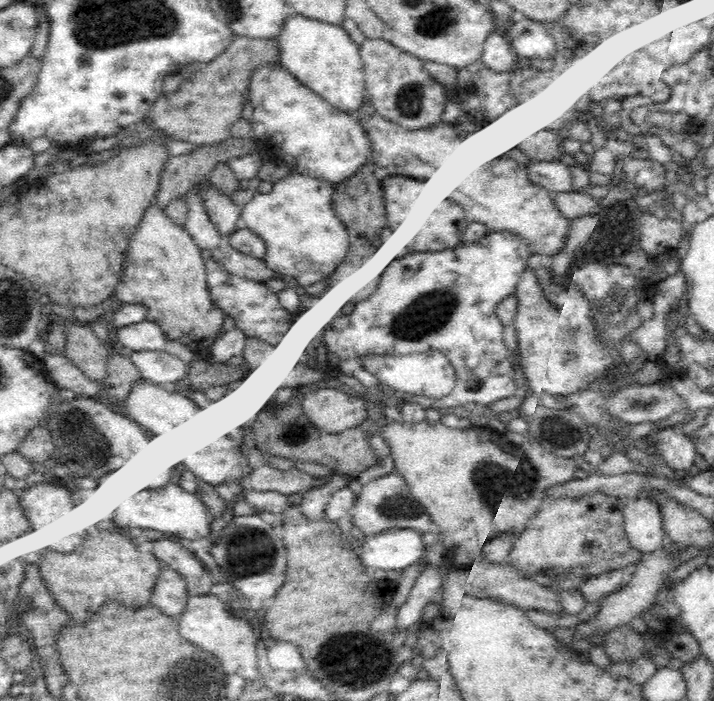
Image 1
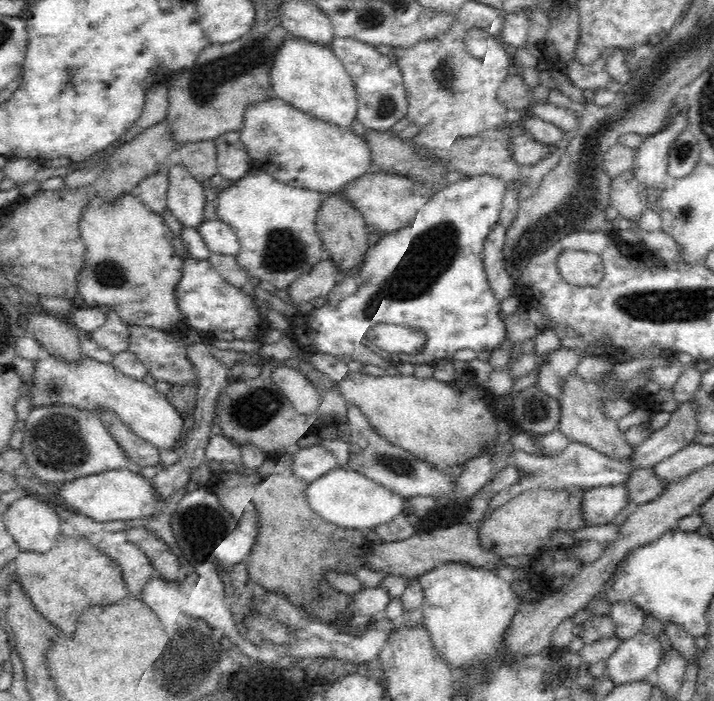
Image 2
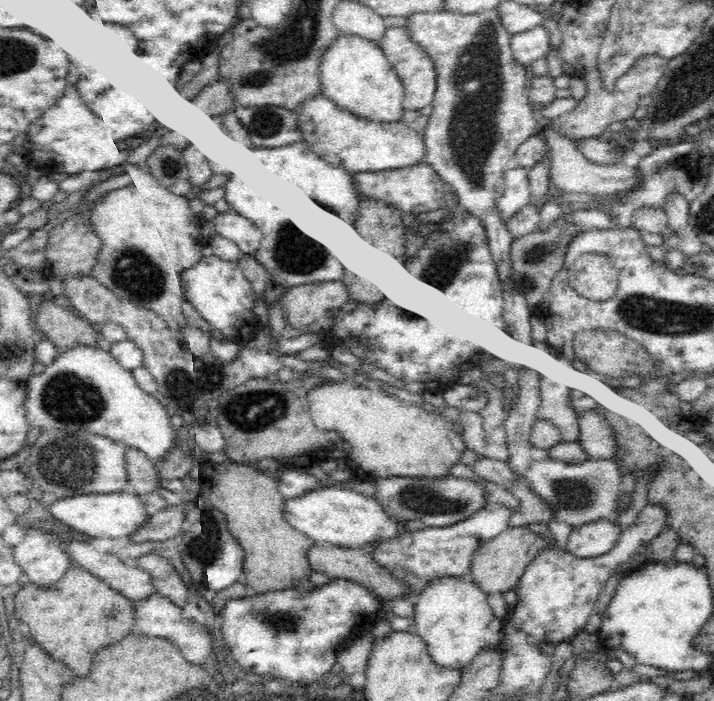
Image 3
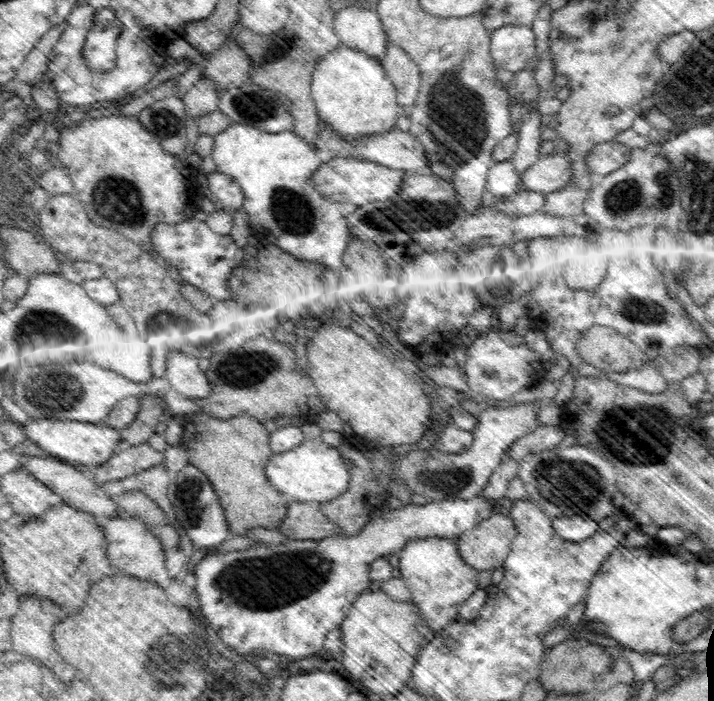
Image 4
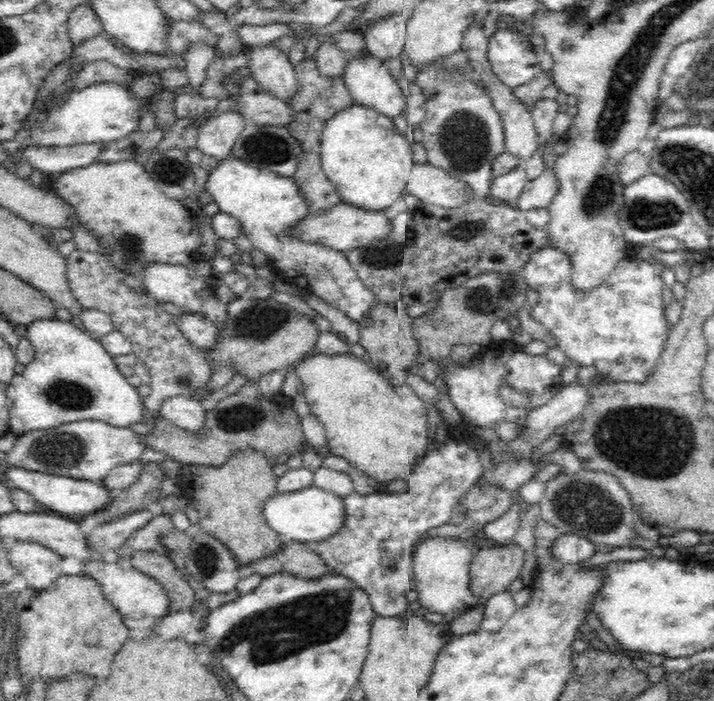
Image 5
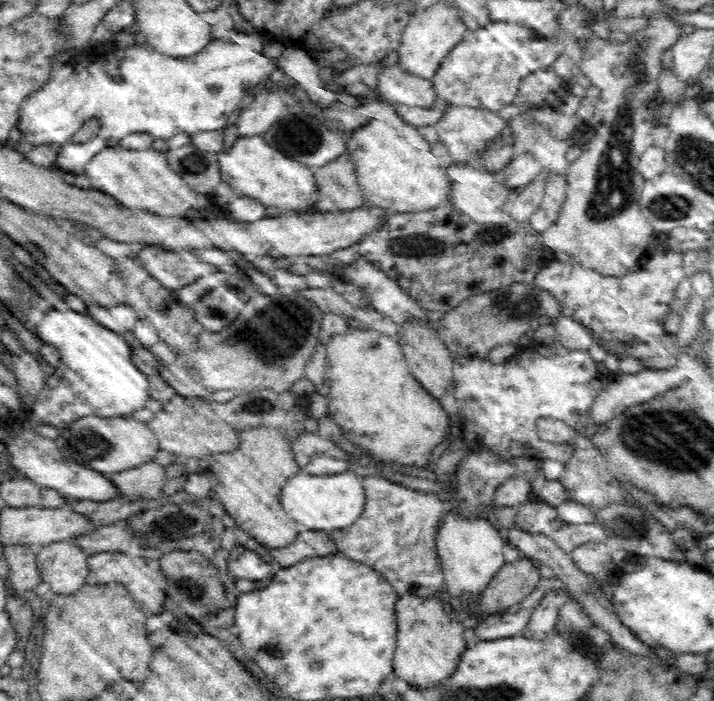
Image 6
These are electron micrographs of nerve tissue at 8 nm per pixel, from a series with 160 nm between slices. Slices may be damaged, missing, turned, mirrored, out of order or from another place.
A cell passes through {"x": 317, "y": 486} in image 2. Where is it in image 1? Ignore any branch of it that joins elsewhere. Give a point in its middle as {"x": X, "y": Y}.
{"x": 392, "y": 549}

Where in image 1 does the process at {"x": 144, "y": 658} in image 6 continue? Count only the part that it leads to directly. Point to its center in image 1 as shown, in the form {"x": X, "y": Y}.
{"x": 106, "y": 569}

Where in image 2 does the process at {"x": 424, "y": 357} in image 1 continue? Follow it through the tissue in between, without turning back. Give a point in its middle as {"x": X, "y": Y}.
{"x": 392, "y": 338}

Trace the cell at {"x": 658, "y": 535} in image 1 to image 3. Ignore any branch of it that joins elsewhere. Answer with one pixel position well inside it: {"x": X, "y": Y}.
{"x": 594, "y": 539}

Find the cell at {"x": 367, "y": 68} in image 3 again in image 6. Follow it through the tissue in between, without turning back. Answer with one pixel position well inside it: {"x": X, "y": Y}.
{"x": 398, "y": 170}

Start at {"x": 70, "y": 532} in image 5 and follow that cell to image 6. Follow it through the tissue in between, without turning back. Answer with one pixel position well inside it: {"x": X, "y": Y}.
{"x": 38, "y": 526}

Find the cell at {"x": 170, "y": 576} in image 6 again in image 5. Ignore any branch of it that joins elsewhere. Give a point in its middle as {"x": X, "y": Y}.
{"x": 180, "y": 596}

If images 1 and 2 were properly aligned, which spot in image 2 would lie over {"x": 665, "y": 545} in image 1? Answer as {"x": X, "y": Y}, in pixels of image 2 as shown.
{"x": 639, "y": 510}

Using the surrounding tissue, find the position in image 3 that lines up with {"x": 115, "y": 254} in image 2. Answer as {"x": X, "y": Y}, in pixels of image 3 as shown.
{"x": 145, "y": 264}

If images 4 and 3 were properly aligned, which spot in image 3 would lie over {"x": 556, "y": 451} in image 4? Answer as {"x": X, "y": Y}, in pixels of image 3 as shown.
{"x": 562, "y": 468}

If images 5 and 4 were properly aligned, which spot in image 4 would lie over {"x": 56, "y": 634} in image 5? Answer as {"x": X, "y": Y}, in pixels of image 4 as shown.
{"x": 35, "y": 575}

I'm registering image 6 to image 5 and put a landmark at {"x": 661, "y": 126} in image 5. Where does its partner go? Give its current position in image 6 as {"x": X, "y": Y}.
{"x": 672, "y": 116}

